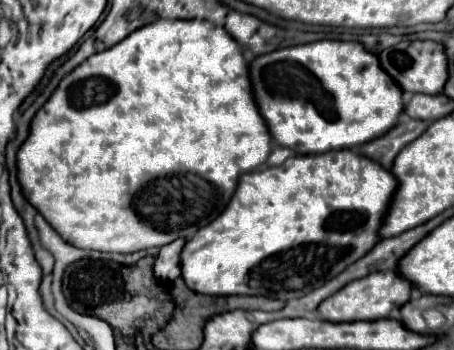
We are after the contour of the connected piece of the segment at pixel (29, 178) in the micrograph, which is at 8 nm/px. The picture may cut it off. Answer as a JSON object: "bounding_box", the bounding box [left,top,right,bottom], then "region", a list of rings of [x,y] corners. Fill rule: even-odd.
{"bounding_box":[16,20,272,254],"region":[[[156,20],[132,32],[110,50],[90,56],[88,60],[84,60],[84,64],[76,66],[70,74],[66,74],[60,80],[50,100],[32,118],[30,134],[16,154],[16,166],[18,166],[18,182],[28,202],[34,208],[38,208],[38,212],[52,224],[52,228],[64,240],[84,250],[130,254],[144,248],[170,244],[176,238],[194,236],[202,226],[210,224],[216,216],[220,216],[220,212],[226,208],[228,200],[232,198],[236,190],[238,178],[244,172],[250,172],[256,166],[260,166],[268,158],[270,150],[272,150],[272,136],[256,108],[254,98],[250,96],[248,64],[242,58],[240,44],[236,44],[236,40],[228,36],[224,28],[214,26],[212,22],[206,22],[206,20]]]}

